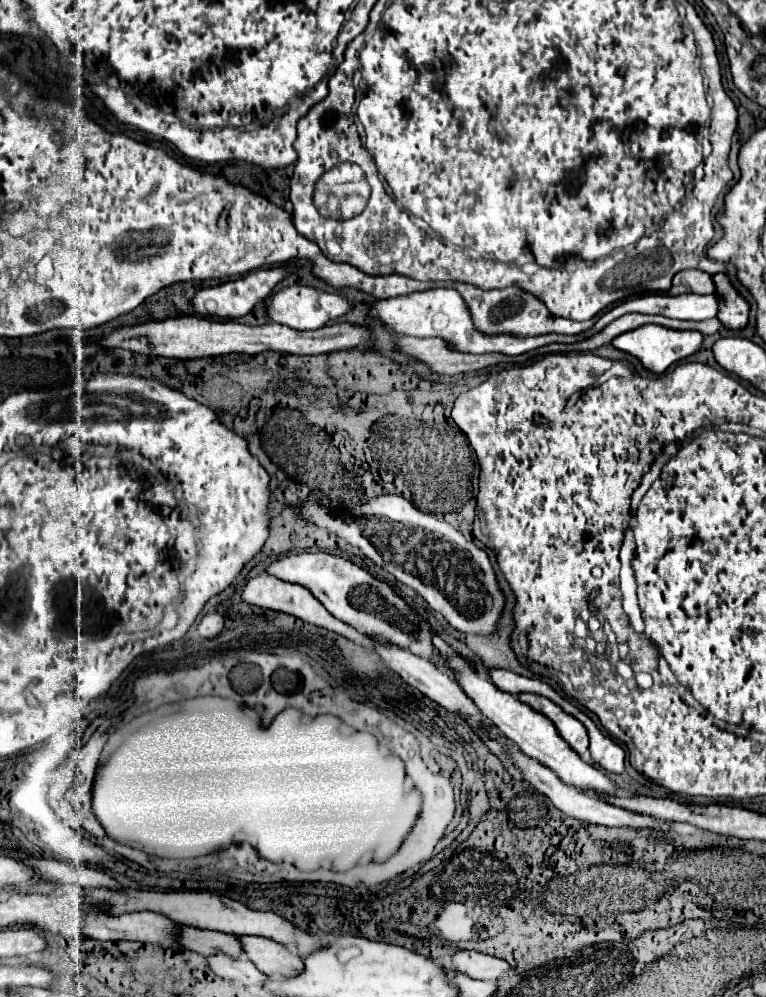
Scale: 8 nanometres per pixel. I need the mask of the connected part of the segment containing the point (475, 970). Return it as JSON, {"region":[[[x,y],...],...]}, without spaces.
{"region":[[[457,951],[449,955],[449,961],[455,971],[469,975],[471,979],[487,979],[487,981],[497,981],[503,973],[509,971],[507,961],[483,955],[477,951]]]}

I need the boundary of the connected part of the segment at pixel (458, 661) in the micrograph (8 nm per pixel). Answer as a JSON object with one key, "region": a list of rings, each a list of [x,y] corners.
{"region":[[[441,651],[441,661],[443,661],[443,667],[449,671],[449,675],[453,675],[455,681],[461,685],[461,689],[465,689],[465,695],[477,705],[477,709],[481,709],[481,713],[493,725],[497,725],[507,739],[517,743],[517,747],[527,757],[543,763],[553,773],[557,773],[557,777],[561,777],[561,781],[565,781],[567,785],[573,785],[575,789],[581,789],[583,793],[597,793],[597,795],[609,795],[609,797],[617,795],[617,785],[601,769],[585,763],[565,743],[565,739],[557,733],[557,729],[555,729],[553,721],[549,721],[549,717],[545,717],[543,713],[537,713],[529,705],[523,705],[523,701],[519,701],[515,695],[497,689],[489,679],[481,677],[477,667],[469,659],[465,659],[463,655]]]}

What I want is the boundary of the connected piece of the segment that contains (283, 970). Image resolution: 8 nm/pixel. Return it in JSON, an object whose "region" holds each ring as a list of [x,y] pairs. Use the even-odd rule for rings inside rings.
{"region":[[[237,937],[247,959],[265,975],[291,977],[301,971],[301,957],[289,955],[287,949],[267,937]]]}

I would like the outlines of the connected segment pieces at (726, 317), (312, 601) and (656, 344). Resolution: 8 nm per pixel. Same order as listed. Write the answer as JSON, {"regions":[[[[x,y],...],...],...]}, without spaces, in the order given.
{"regions":[[[[725,273],[713,275],[715,287],[717,287],[717,297],[719,297],[719,315],[717,319],[731,331],[745,329],[749,321],[749,303],[747,299],[731,285],[729,277]]],[[[261,573],[261,575],[253,577],[253,579],[249,579],[249,581],[243,585],[243,589],[241,589],[241,599],[243,599],[245,603],[249,603],[249,605],[257,605],[257,607],[271,609],[271,611],[281,611],[281,613],[293,615],[293,617],[297,617],[297,619],[301,619],[301,621],[305,621],[305,623],[311,623],[311,625],[317,625],[317,627],[325,627],[325,629],[329,629],[329,631],[335,631],[335,633],[339,633],[339,635],[343,635],[343,637],[347,637],[347,639],[351,639],[351,641],[363,645],[363,647],[369,647],[369,645],[371,645],[369,639],[363,637],[357,629],[353,629],[351,625],[347,625],[347,623],[335,619],[335,617],[311,595],[309,589],[305,589],[305,587],[301,587],[301,585],[295,585],[295,583],[281,581],[281,579],[273,577],[273,575],[263,575],[263,573]]],[[[643,325],[633,331],[627,331],[625,335],[615,337],[611,343],[613,347],[637,357],[645,365],[645,369],[653,373],[665,373],[673,363],[697,353],[703,347],[703,339],[705,335],[697,331],[675,331],[675,329],[661,327],[661,325]]]]}

